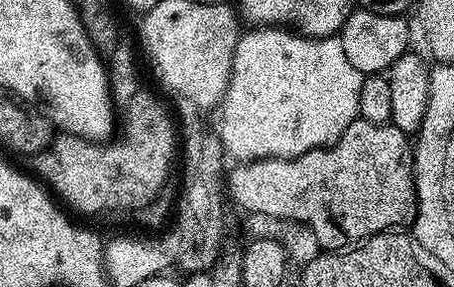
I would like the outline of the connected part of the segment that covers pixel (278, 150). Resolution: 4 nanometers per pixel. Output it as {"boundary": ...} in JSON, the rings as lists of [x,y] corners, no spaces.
{"boundary":[[[258,25],[246,30],[238,36],[230,84],[220,104],[222,120],[216,123],[223,152],[234,161],[295,159],[317,147],[330,147],[350,122],[359,118],[360,85],[364,78],[348,62],[341,38],[311,39],[278,25]]]}

